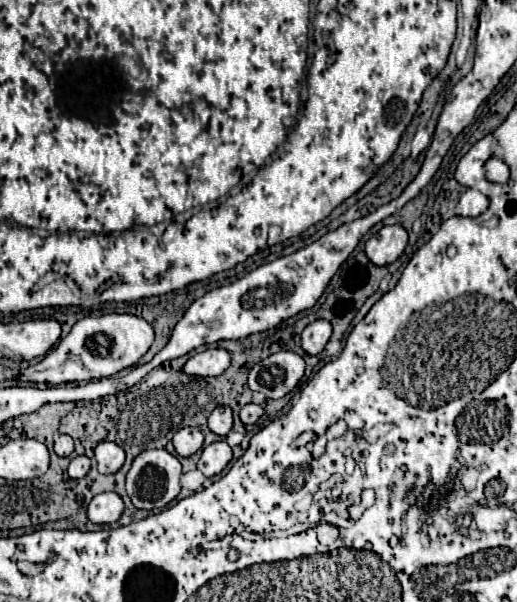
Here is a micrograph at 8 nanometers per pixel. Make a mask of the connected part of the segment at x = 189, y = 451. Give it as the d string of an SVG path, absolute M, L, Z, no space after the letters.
M186 427L186 429L180 429L176 435L174 435L174 449L180 457L190 457L194 455L196 451L202 449L202 443L204 443L204 435L198 431L198 429L192 429L192 427Z

